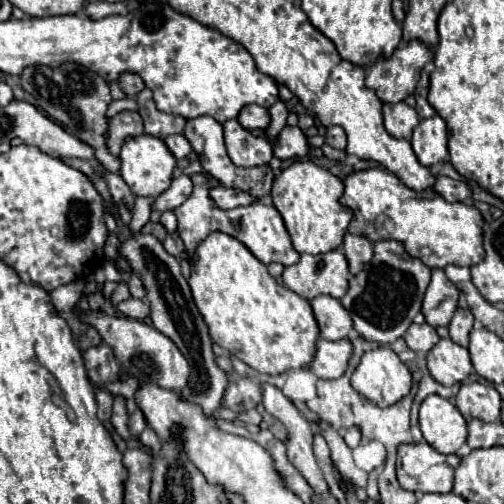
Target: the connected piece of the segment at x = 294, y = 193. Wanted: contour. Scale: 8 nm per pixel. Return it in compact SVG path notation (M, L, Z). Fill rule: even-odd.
M297 160L285 168L273 182L271 198L285 220L293 248L299 254L323 254L341 246L347 226L353 220L353 210L341 204L343 182L329 170L315 166L309 160Z

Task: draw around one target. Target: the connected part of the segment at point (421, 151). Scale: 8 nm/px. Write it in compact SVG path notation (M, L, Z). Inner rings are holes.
M441 116L421 120L413 130L413 152L423 166L447 160L447 124Z

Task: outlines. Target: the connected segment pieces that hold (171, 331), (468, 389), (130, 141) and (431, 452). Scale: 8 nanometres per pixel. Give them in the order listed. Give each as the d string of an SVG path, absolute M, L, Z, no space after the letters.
M133 234L121 246L121 254L127 258L129 266L143 280L143 284L147 288L147 300L151 304L153 326L159 332L163 332L167 338L171 338L177 344L177 348L183 352L187 362L191 364L191 380L181 390L181 396L189 402L199 404L203 408L203 412L211 416L211 412L215 408L219 408L219 402L221 402L223 392L227 388L227 376L215 364L207 326L205 326L205 322L193 302L191 288L181 274L177 258L173 258L153 234Z
M481 382L463 384L455 396L455 404L467 422L473 418L479 418L483 422L497 422L501 414L499 392L493 386Z
M141 134L135 138L127 138L121 148L121 178L127 182L129 190L137 196L159 196L163 190L169 188L173 170L177 166L177 160L173 158L171 150L165 146L161 138L153 138L149 134Z
M427 442L403 444L397 450L397 480L411 492L451 492L453 472L459 462L459 456L441 454Z

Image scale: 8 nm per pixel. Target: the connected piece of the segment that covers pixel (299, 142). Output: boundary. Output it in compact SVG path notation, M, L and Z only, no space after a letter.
M285 126L273 144L273 154L281 160L289 158L303 158L311 150L311 144L307 136L297 128L297 126Z

